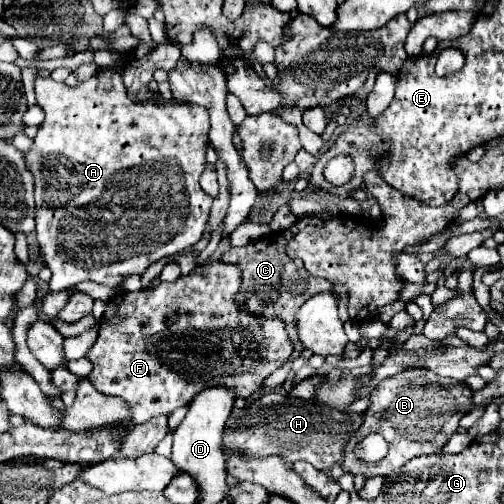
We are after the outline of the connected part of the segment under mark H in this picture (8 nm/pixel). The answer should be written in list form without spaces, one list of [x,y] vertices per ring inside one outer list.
[[[266,393],[256,401],[256,407],[234,409],[228,417],[226,449],[240,449],[248,455],[270,457],[278,455],[288,463],[308,461],[318,471],[330,473],[334,465],[342,465],[344,445],[364,423],[364,413],[346,413],[330,409],[324,403],[294,399],[282,393]]]

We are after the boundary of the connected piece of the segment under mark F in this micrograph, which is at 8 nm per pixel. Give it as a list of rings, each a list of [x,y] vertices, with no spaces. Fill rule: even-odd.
[[[216,261],[216,263],[206,263],[202,267],[196,267],[190,275],[182,275],[178,277],[174,283],[168,283],[168,281],[162,281],[158,287],[154,289],[142,289],[142,291],[136,291],[136,293],[122,293],[118,295],[120,297],[114,297],[110,299],[108,303],[108,309],[106,309],[106,319],[100,323],[100,333],[98,333],[98,341],[94,343],[94,347],[90,349],[90,353],[86,355],[92,363],[94,363],[94,369],[92,373],[88,375],[88,381],[102,393],[106,395],[118,395],[122,397],[130,409],[132,409],[132,415],[134,415],[134,421],[136,423],[146,423],[148,419],[156,417],[156,415],[170,415],[174,409],[178,407],[186,407],[200,391],[204,391],[206,387],[218,387],[218,385],[224,385],[228,389],[234,391],[236,397],[240,399],[250,399],[256,391],[260,391],[264,387],[264,381],[276,371],[282,367],[284,361],[288,361],[288,357],[292,355],[294,351],[294,343],[292,339],[288,337],[286,333],[286,327],[284,327],[284,321],[280,317],[264,317],[264,315],[254,315],[250,313],[244,303],[240,305],[236,301],[236,295],[240,293],[240,283],[242,283],[242,273],[236,265],[230,265],[230,263],[222,263],[222,261]]]

